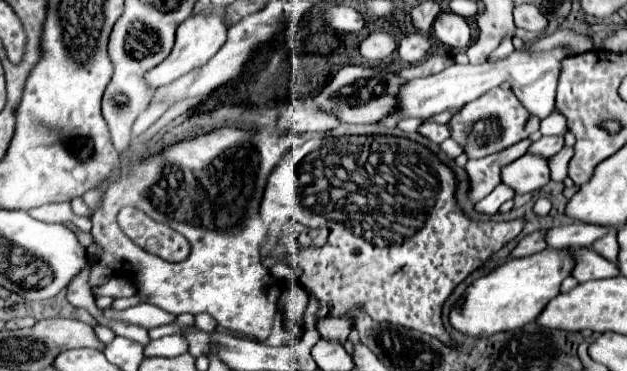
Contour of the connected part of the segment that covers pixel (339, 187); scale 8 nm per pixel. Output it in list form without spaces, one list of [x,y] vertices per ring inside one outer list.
[[[341,136],[341,138],[313,138],[307,140],[303,146],[297,146],[293,150],[289,150],[289,154],[283,158],[283,162],[273,170],[273,174],[269,176],[267,188],[265,188],[265,196],[261,202],[261,214],[267,218],[285,218],[289,216],[289,220],[299,220],[299,216],[303,214],[303,224],[305,226],[313,226],[313,228],[329,228],[329,240],[325,246],[325,252],[299,252],[297,260],[301,256],[305,258],[303,262],[297,262],[297,268],[303,270],[303,274],[299,276],[299,282],[303,286],[307,286],[307,290],[311,294],[315,294],[321,300],[321,314],[319,318],[325,316],[343,316],[349,308],[353,306],[365,306],[367,314],[377,320],[377,322],[391,322],[391,324],[399,324],[411,330],[419,330],[431,336],[437,336],[439,340],[443,340],[447,344],[449,336],[443,330],[441,324],[441,306],[447,300],[447,296],[455,290],[457,284],[461,284],[473,270],[477,270],[479,266],[483,266],[483,262],[497,252],[503,244],[507,244],[509,240],[513,240],[521,228],[523,228],[523,220],[513,220],[513,222],[473,222],[469,218],[463,216],[463,212],[459,210],[459,206],[455,204],[455,174],[447,168],[441,166],[441,162],[437,160],[435,154],[431,154],[427,148],[423,148],[417,142],[411,142],[407,138],[395,138],[395,136]]]

